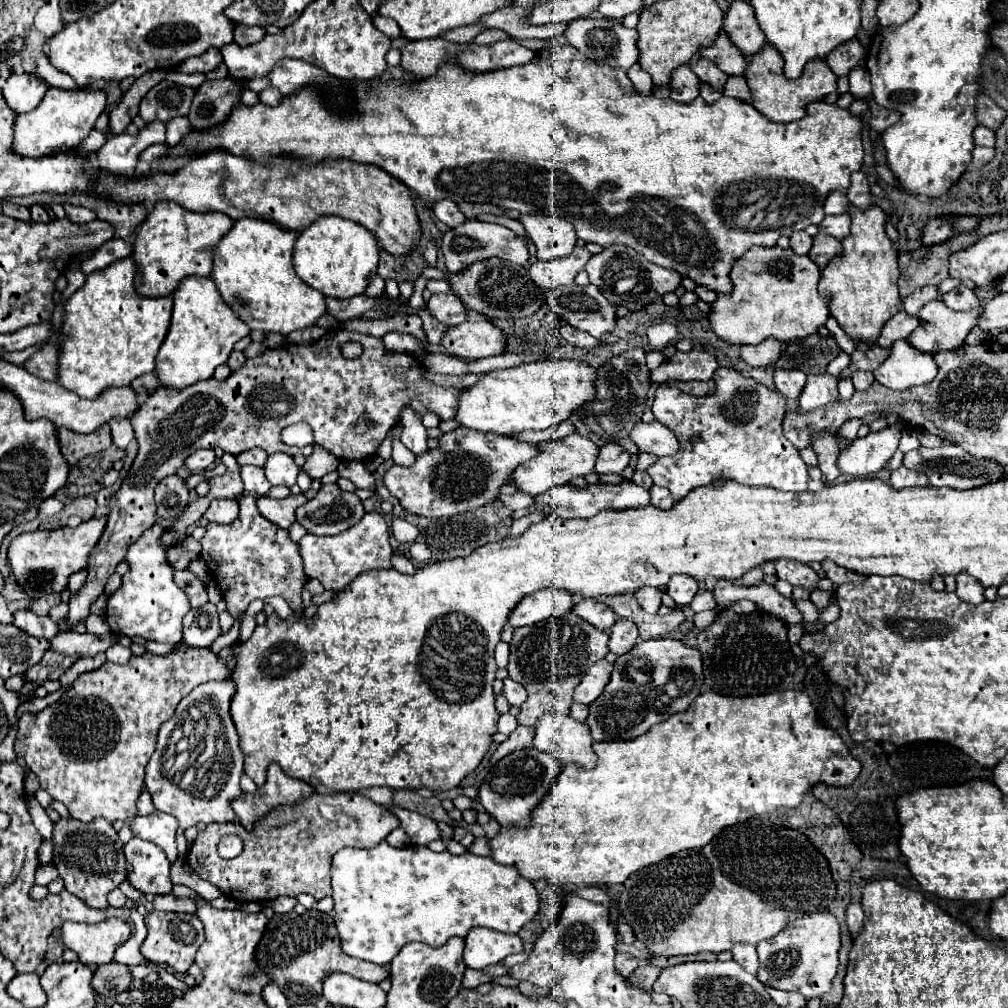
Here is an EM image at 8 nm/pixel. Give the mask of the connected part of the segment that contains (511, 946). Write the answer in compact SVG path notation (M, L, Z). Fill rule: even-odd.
M472 928L466 936L464 962L468 968L486 968L502 962L510 954L524 950L518 934L504 934L488 928Z

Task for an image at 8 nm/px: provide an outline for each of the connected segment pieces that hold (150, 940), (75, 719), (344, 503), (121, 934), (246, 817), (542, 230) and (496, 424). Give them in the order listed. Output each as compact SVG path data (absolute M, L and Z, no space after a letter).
M152 910L144 916L148 936L144 944L140 946L140 952L150 962L166 962L176 972L186 972L194 964L194 954L204 942L204 926L194 914L170 914L170 912L158 912Z
M180 648L166 656L150 652L144 656L132 656L124 666L106 662L94 672L80 674L56 704L46 706L36 714L22 714L14 752L24 758L30 770L42 780L40 788L54 800L60 800L74 820L92 822L94 818L106 818L108 822L132 822L132 818L136 818L136 798L144 786L144 768L154 752L160 726L174 714L178 702L194 686L222 680L230 672L226 660L228 658L220 660L218 654L208 648Z
M336 484L322 486L316 498L296 510L296 522L316 536L340 534L358 524L362 516L360 498L354 492L342 492Z
M108 918L98 924L66 922L60 932L64 944L78 954L82 964L88 966L114 962L116 948L132 936L132 928L118 918Z
M270 764L268 768L268 782L256 790L256 794L244 794L232 802L234 812L240 818L240 824L246 830L252 830L254 822L266 816L276 806L294 804L302 798L312 796L314 790L306 782L290 778L282 772L278 764Z
M522 216L520 222L524 224L528 236L538 248L536 256L542 260L554 260L560 256L568 256L578 242L574 226L564 218Z
M544 360L520 364L518 368L492 370L482 380L466 388L460 396L456 422L494 434L516 434L522 430L546 430L570 418L580 404L596 398L596 368L578 360Z

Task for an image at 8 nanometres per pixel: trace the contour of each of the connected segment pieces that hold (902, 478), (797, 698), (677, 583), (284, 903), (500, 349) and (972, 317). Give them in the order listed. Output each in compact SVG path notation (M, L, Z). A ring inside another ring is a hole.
M900 466L898 470L894 470L894 472L890 474L890 482L888 482L888 484L890 484L892 488L896 488L896 490L902 490L902 488L910 488L910 486L926 486L928 480L926 480L924 474Z
M782 690L776 694L762 694L762 696L752 696L752 698L728 698L716 692L704 692L700 694L700 698L696 698L696 702L692 702L692 706L686 712L672 714L672 718L652 726L652 730L648 730L640 738L634 738L628 742L594 742L594 752L598 754L596 768L580 770L576 764L568 764L562 768L552 792L532 812L532 824L528 828L500 828L498 836L490 840L492 858L498 864L514 866L520 872L520 876L526 880L548 880L558 886L562 884L622 884L632 872L648 864L656 864L682 850L706 846L726 826L744 822L756 814L770 814L778 810L780 806L796 808L802 802L802 796L818 782L826 786L850 786L860 774L860 762L848 752L842 738L834 730L824 728L820 720L816 718L816 708L812 706L806 690Z
M676 574L668 582L668 596L680 606L690 604L690 600L696 596L696 590L698 582L694 578L688 578L686 574Z
M282 896L269 903L265 902L264 906L271 907L276 913L285 914L292 911L295 905L297 904L297 902L298 902L297 899L294 897Z
M490 320L464 322L446 332L442 346L452 356L464 360L480 360L504 354L508 350L508 334L504 334Z
M938 298L928 302L918 314L918 328L910 334L910 342L914 348L922 352L936 350L952 350L960 348L968 336L968 332L976 326L976 318L982 308L968 312L954 312L946 308L946 304Z

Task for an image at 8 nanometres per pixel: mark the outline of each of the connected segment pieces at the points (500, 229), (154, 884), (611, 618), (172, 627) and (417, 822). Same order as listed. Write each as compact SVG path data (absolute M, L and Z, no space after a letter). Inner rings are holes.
M468 220L462 226L448 230L442 238L442 254L446 260L446 270L452 274L466 270L468 266L472 266L472 262L480 262L484 258L500 258L512 264L524 264L530 258L524 238L516 236L510 228L480 220Z
M132 838L124 846L124 854L126 854L128 870L130 870L128 882L134 888L152 896L172 892L172 880L170 880L172 864L154 842Z
M580 600L572 610L602 632L608 632L610 626L616 622L616 614L612 612L612 608L598 600Z
M160 524L150 526L142 538L128 548L126 560L130 562L130 572L124 574L122 586L108 598L104 616L114 634L178 644L182 642L182 618L190 610L190 602L184 590L180 590L172 580L174 568L166 562L166 552L160 542L162 532Z
M388 806L388 810L400 820L400 828L404 828L404 832L410 836L412 844L426 846L432 840L440 838L440 828L430 818L410 812L410 810L404 810L400 806Z

